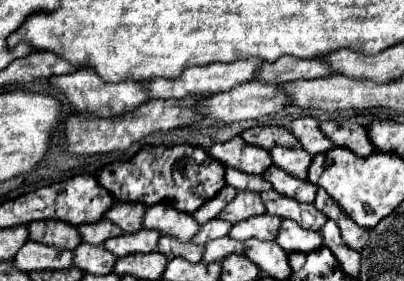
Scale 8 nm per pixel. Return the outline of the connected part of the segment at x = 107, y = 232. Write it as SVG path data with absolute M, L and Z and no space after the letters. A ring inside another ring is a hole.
M101 219L101 221L95 221L95 223L87 223L87 225L79 225L77 231L81 233L83 241L91 243L91 245L101 245L107 239L119 237L123 233L121 227L117 227L115 223L111 223L107 219Z

